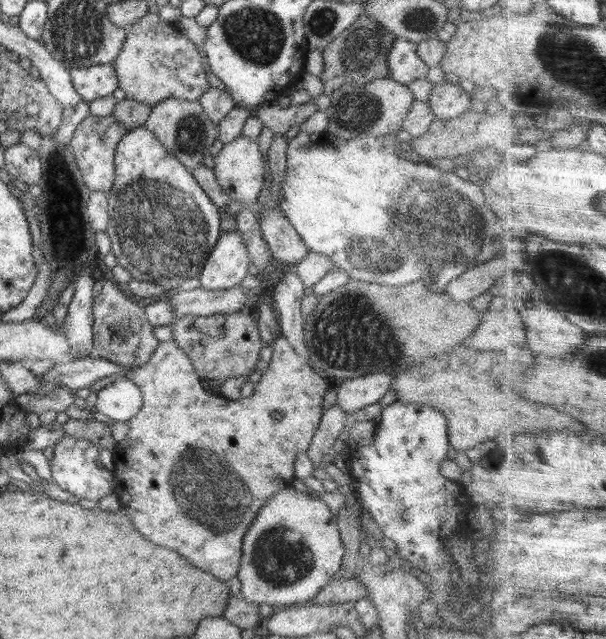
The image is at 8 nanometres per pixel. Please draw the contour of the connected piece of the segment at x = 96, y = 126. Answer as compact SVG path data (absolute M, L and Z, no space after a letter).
M89 115L79 123L75 129L73 138L69 142L75 163L79 168L82 182L90 191L103 192L109 194L115 181L114 154L117 143L121 137L127 133L127 128L123 128L113 116L93 116Z

